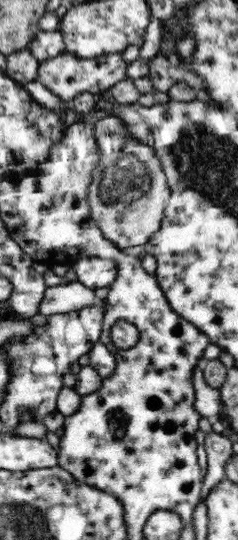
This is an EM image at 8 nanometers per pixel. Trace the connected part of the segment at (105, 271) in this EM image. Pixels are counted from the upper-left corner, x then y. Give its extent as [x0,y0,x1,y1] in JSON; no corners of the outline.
[73,257,116,291]

